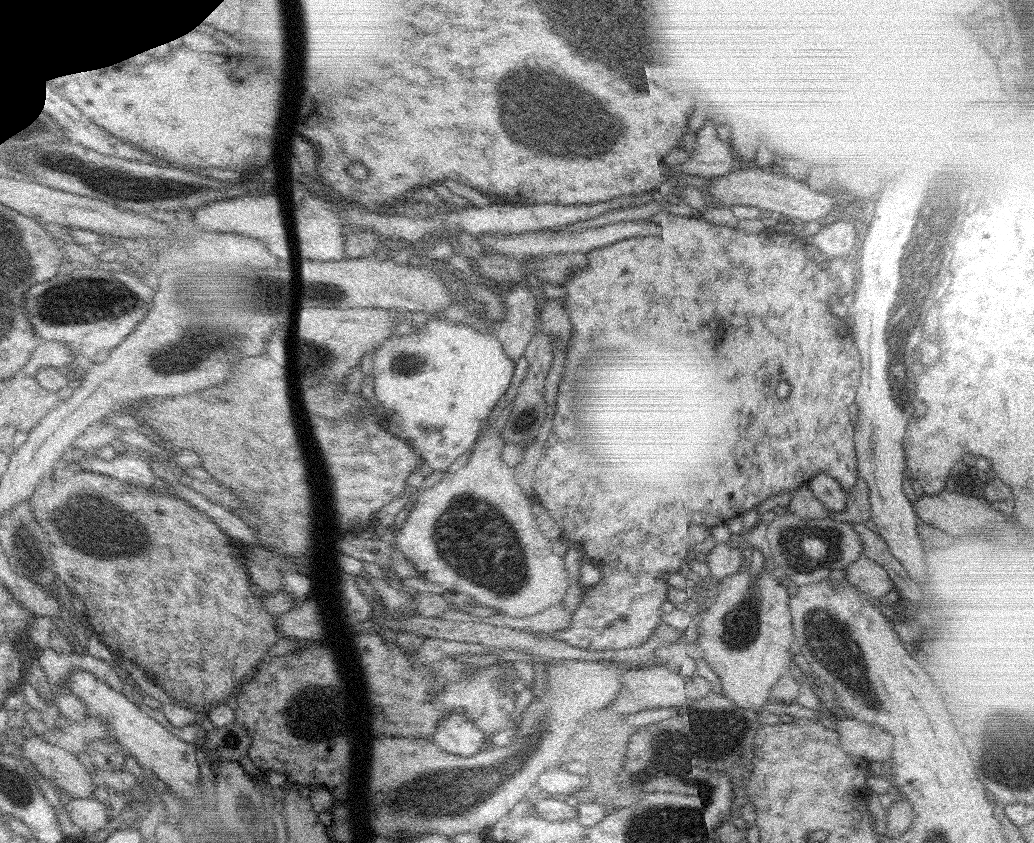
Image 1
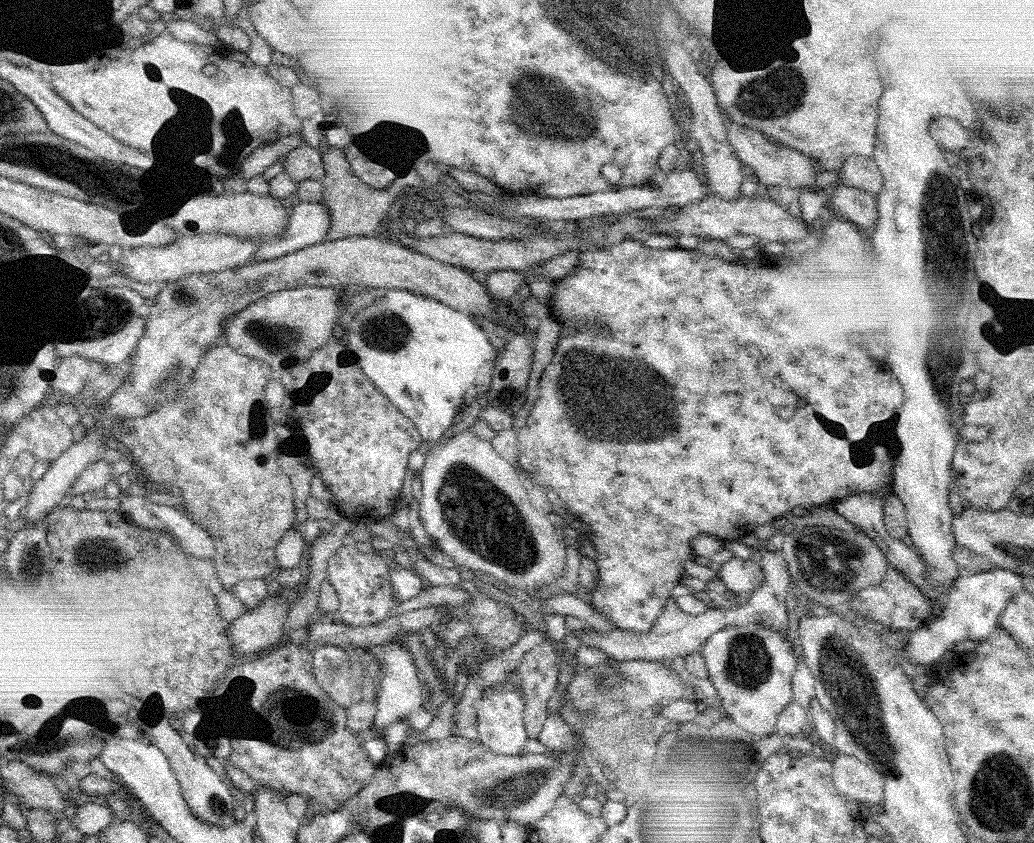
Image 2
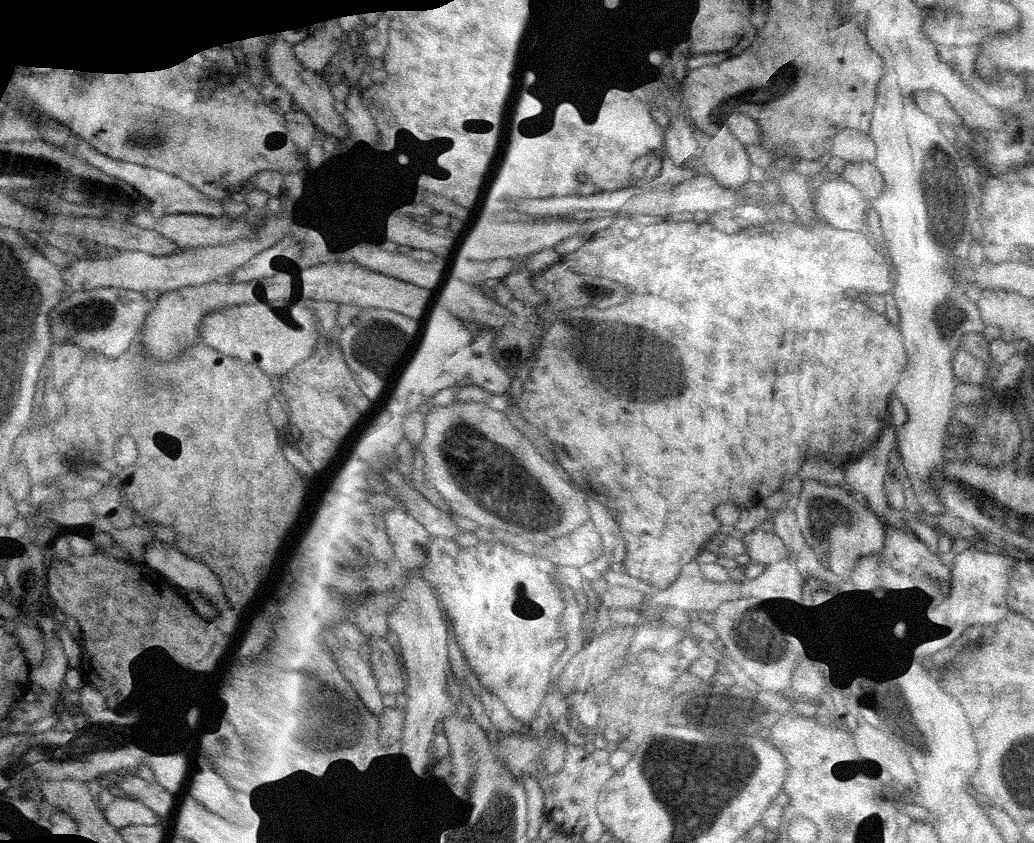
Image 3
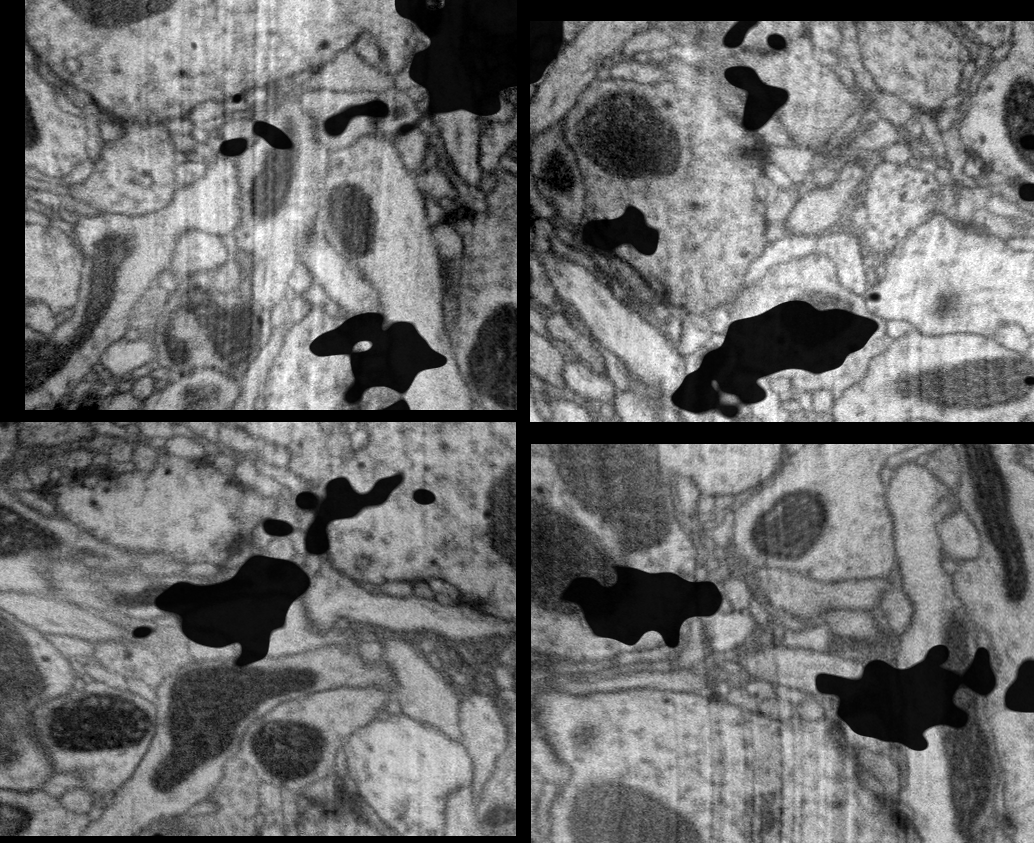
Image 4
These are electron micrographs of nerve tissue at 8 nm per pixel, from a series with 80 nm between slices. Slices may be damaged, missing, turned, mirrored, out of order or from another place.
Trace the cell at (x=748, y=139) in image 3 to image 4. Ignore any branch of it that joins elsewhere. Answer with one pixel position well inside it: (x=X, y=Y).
(x=785, y=590)

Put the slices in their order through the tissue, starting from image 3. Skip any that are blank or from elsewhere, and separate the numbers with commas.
3, 2, 1, 4

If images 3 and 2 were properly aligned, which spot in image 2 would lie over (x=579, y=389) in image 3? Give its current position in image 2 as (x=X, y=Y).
(x=573, y=428)

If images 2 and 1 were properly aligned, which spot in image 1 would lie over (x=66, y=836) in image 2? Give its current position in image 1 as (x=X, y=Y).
(x=105, y=831)

